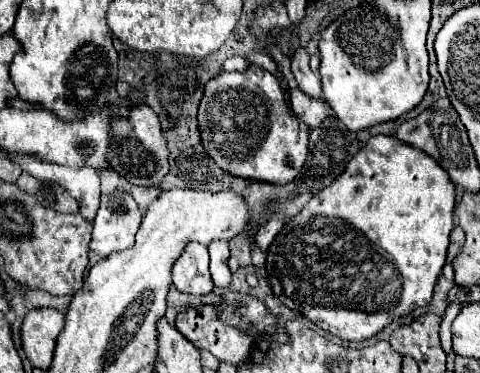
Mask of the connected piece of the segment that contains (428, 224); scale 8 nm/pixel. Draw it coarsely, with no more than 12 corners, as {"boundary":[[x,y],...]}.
{"boundary":[[374,136],[266,252],[344,342],[424,308],[454,184]]}

